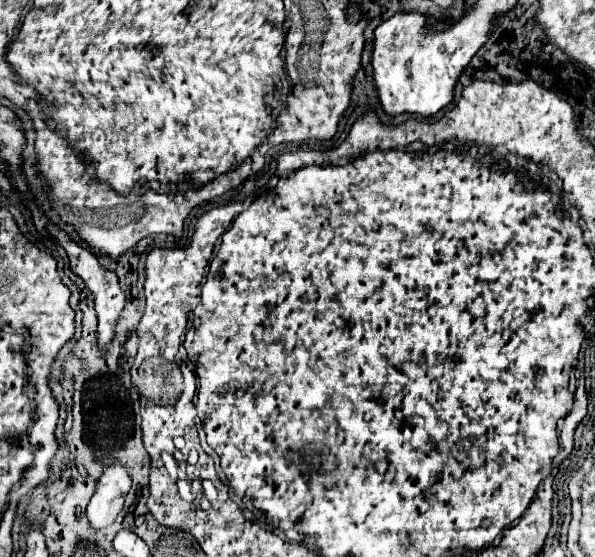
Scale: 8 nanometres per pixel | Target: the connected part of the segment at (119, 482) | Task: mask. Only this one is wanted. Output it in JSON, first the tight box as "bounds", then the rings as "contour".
{"bounds":[86,466,130,530],"contour":[[[110,466],[98,480],[96,494],[92,496],[86,518],[90,528],[100,530],[110,526],[116,516],[122,512],[124,498],[130,490],[130,476],[122,466]]]}

